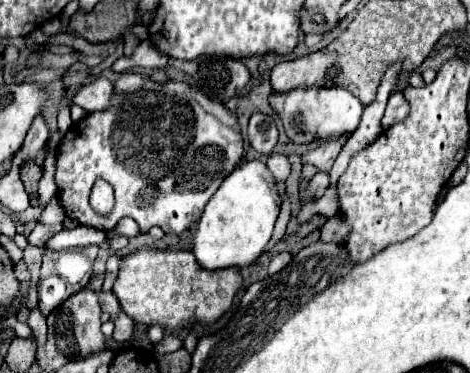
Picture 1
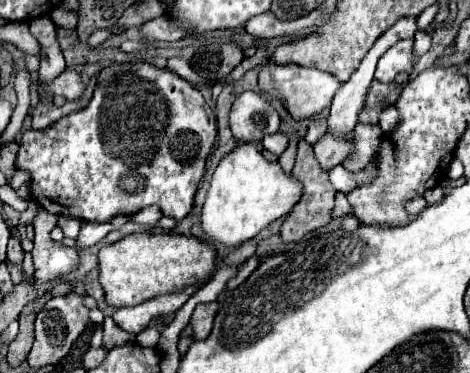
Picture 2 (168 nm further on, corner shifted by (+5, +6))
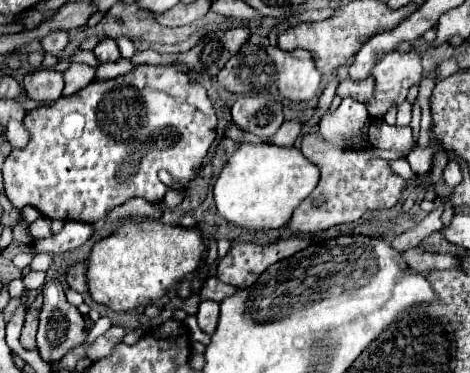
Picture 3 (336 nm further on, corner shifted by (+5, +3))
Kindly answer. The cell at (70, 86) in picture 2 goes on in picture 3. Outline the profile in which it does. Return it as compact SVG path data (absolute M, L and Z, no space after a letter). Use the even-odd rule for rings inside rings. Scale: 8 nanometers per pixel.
M40 67L40 69L36 69L24 77L26 97L40 101L40 103L58 101L62 89L64 89L64 77L60 71Z

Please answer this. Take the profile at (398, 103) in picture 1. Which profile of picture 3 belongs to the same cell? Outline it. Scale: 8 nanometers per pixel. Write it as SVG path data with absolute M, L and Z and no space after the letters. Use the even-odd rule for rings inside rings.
M346 77L338 85L336 93L342 97L342 91L346 91L346 95L352 97L352 99L356 99L356 101L368 103L374 97L374 81L372 81L372 77L368 77L366 81L352 81L350 77Z

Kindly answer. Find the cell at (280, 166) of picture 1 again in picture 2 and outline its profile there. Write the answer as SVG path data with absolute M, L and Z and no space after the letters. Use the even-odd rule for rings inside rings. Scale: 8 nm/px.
M276 132L276 134L268 136L268 138L264 138L262 144L264 144L264 148L270 150L274 156L280 156L280 154L286 150L286 146L288 146L288 136L282 134L282 132Z

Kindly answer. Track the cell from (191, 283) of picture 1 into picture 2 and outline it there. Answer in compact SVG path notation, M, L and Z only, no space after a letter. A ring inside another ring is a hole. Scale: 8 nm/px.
M138 232L100 248L98 252L98 280L104 288L108 306L124 308L138 306L160 294L176 292L188 284L198 284L210 278L216 266L216 248L194 236L174 232Z

